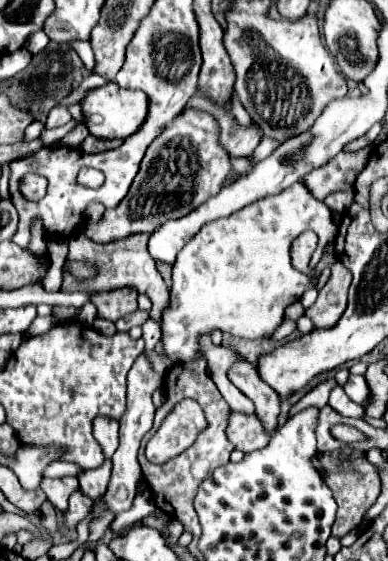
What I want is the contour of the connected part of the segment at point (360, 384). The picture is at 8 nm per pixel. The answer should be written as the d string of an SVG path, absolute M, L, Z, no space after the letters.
M350 375L348 383L344 385L344 391L346 391L346 395L348 395L354 403L358 403L362 409L366 409L366 407L370 405L370 401L372 401L372 393L370 393L370 389L368 389L368 383L366 383L364 375Z

